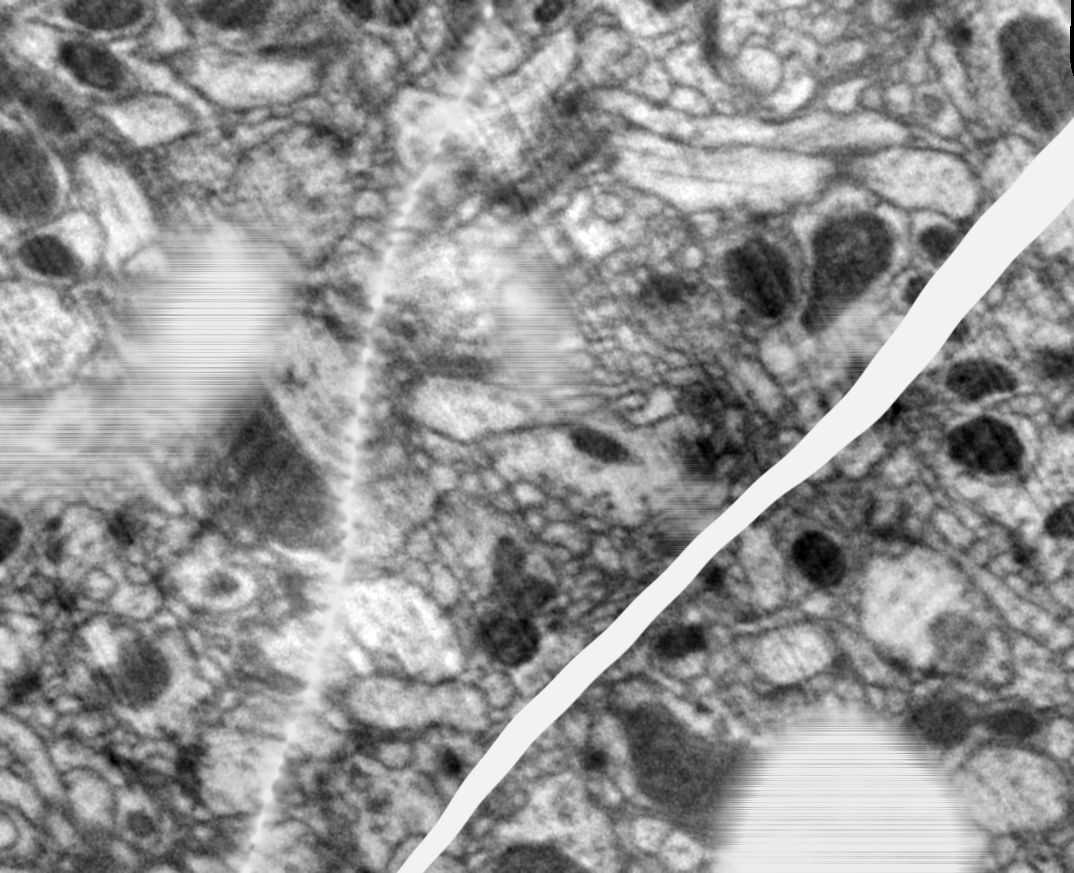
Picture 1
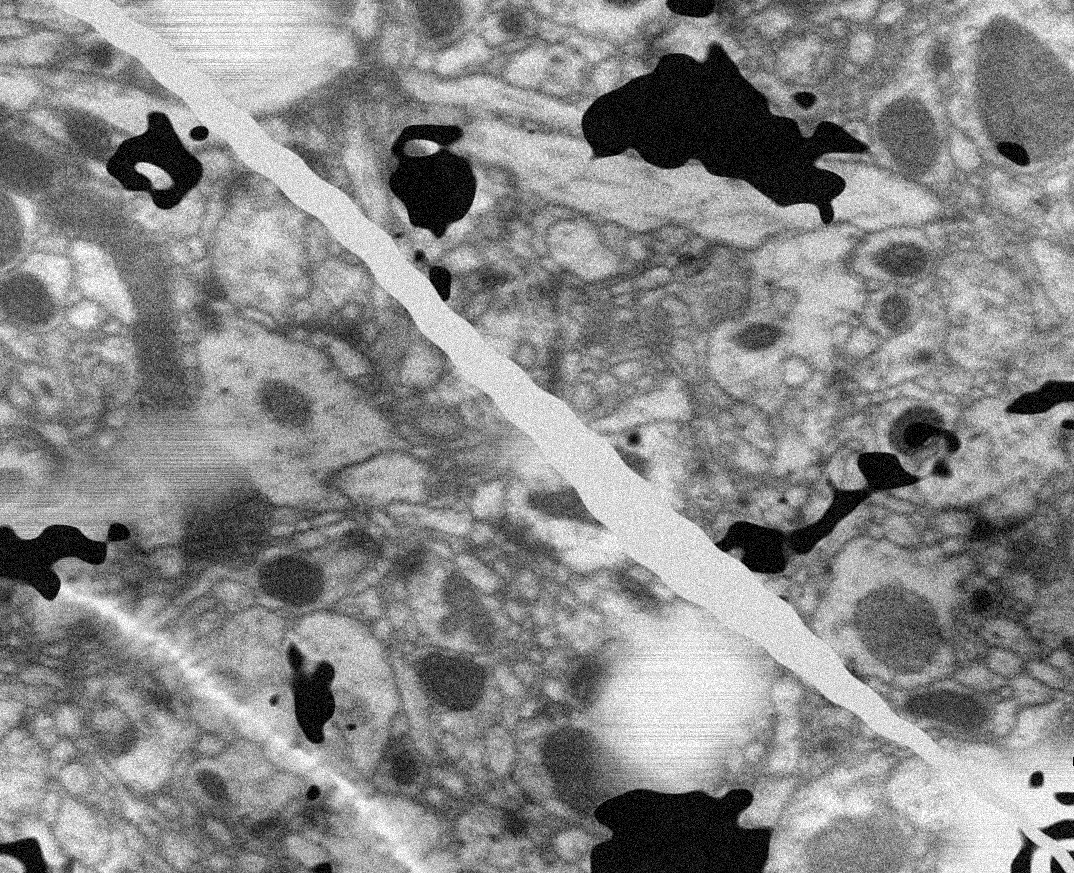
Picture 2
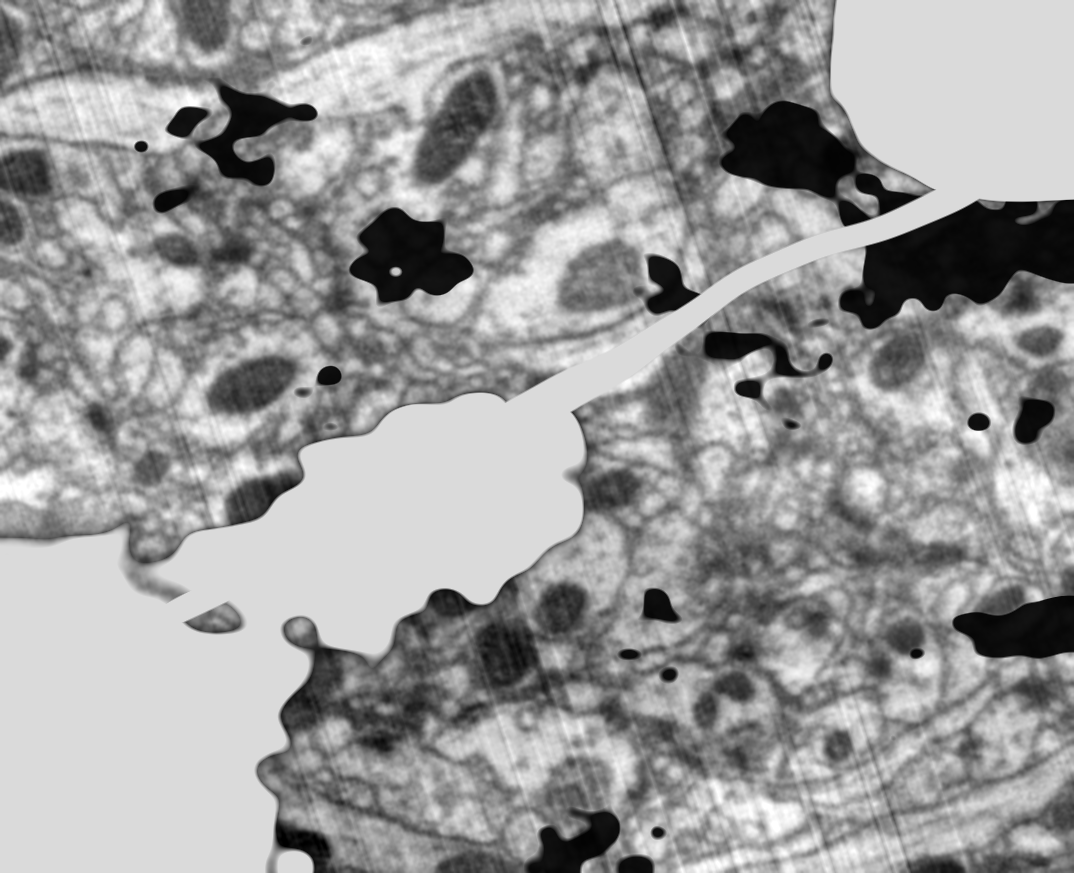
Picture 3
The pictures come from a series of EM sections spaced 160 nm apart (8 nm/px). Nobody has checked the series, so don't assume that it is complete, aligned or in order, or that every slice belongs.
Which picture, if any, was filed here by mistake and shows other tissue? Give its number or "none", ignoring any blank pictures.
none

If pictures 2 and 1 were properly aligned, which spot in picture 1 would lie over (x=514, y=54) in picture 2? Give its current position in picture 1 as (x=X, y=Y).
(x=561, y=35)

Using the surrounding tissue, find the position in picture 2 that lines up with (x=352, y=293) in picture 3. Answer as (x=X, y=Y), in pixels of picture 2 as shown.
(x=556, y=386)

